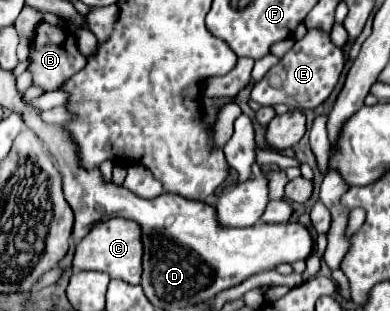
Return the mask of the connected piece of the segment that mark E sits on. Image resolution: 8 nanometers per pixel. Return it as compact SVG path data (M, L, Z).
M308 31L304 39L296 41L296 45L280 59L280 63L276 67L272 67L266 77L258 83L254 83L254 89L252 89L252 95L250 99L258 105L278 105L278 103L284 103L288 105L290 109L316 109L320 103L326 101L326 97L332 93L340 73L342 73L342 67L344 67L344 55L342 55L342 49L338 49L332 41L330 41L330 35L324 35L320 31Z

